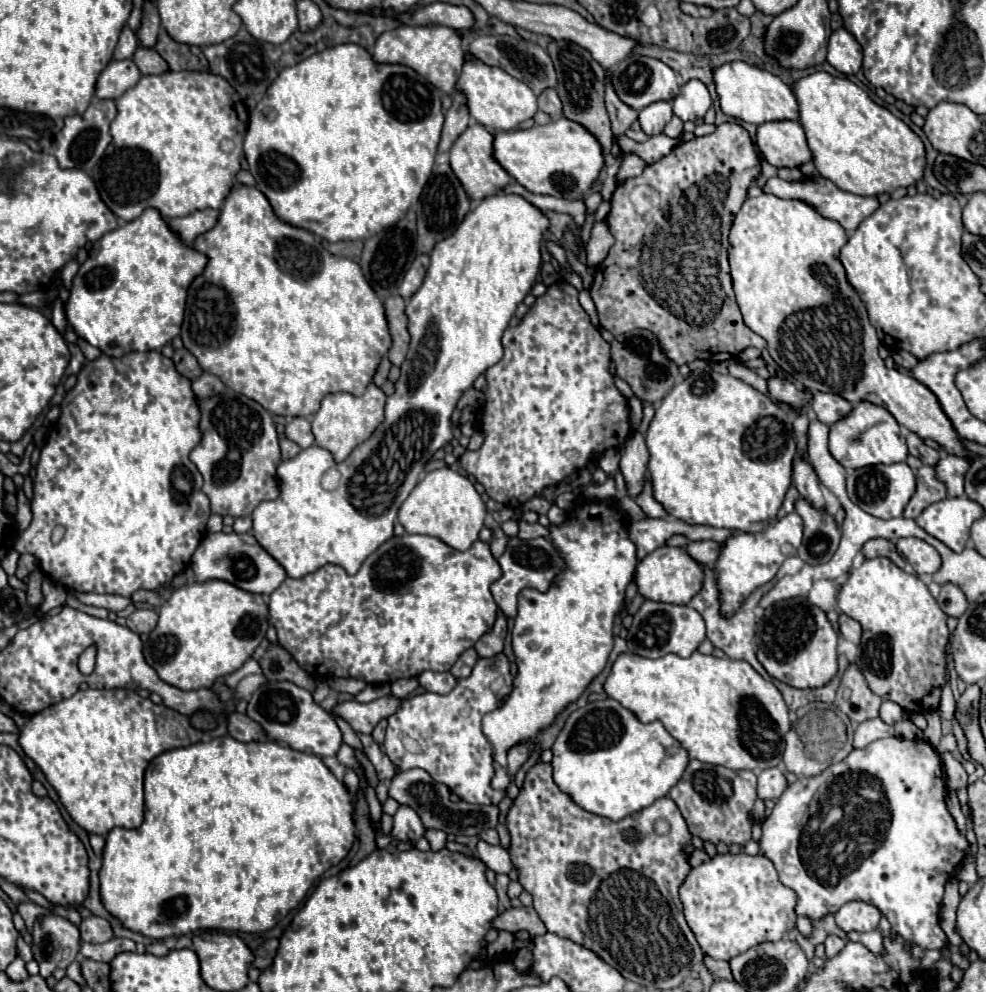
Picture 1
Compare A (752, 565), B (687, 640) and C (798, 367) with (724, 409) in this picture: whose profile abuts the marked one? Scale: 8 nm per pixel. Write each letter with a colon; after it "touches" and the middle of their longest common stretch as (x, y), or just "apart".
A: touches (758, 531)
B: apart
C: apart

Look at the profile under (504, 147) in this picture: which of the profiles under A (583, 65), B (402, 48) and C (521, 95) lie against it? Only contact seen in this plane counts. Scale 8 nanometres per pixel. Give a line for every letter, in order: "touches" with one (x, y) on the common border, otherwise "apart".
A: touches (587, 132)
B: apart
C: touches (504, 129)

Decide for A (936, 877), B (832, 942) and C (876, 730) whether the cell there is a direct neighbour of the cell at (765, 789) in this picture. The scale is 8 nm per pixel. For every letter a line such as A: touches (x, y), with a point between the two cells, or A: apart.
A: touches (782, 793)
B: apart
C: apart

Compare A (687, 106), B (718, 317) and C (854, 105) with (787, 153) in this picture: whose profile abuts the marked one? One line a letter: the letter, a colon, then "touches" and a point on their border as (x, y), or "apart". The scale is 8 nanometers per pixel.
A: apart
B: touches (757, 149)
C: touches (805, 139)

